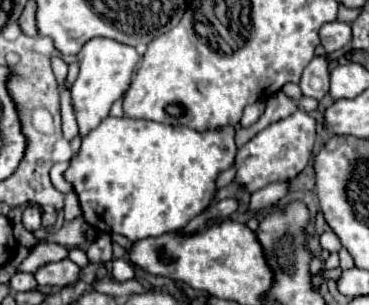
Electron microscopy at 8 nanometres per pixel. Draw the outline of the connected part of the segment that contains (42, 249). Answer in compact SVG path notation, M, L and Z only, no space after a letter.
M38 242L28 258L18 266L18 272L32 272L36 268L40 268L42 264L48 264L48 262L58 262L58 260L64 260L68 256L68 250L60 244L46 244L46 242Z

